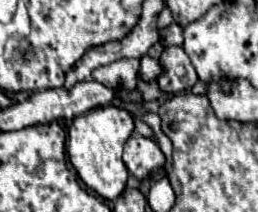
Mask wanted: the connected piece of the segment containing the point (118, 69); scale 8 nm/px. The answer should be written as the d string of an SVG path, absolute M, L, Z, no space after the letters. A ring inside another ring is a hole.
M118 59L110 65L92 71L92 77L114 91L132 93L136 91L138 83L138 67L140 67L138 59Z

